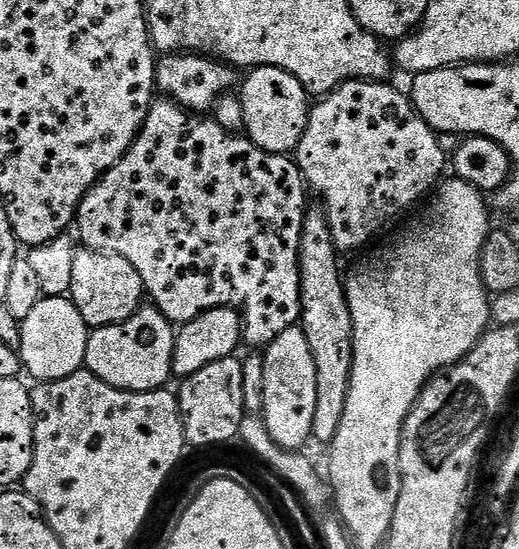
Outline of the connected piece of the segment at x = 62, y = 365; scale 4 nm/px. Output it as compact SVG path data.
M42 296L39 302L35 302L31 314L21 321L19 355L24 371L30 372L37 382L67 378L67 374L82 371L90 331L83 322L83 314L79 314L68 296Z

